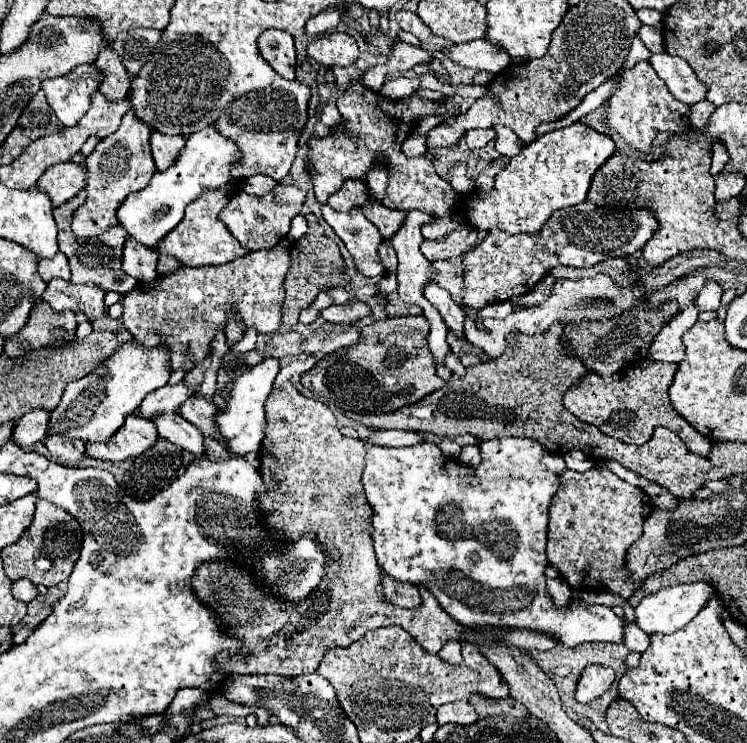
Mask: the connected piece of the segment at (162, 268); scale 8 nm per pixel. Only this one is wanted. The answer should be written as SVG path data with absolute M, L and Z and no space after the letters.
M160 254L160 258L158 258L158 274L160 276L164 276L166 272L176 272L178 268L182 268L182 264L174 258L174 256L168 256L168 254Z

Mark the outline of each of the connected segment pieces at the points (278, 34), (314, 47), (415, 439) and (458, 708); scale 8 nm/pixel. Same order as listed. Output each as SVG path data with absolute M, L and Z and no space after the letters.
M266 30L258 38L258 50L264 60L286 80L296 78L296 48L294 38L282 30Z
M334 32L312 40L308 54L324 66L352 66L358 60L358 42L350 34Z
M378 430L366 442L380 446L416 446L424 442L424 436L410 430Z
M450 702L446 706L440 706L436 712L436 724L444 726L448 722L454 724L474 724L478 720L474 708L466 702Z

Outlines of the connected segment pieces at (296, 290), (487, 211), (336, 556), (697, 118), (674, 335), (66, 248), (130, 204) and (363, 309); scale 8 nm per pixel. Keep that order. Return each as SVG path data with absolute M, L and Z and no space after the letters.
M308 214L306 222L308 222L308 232L300 240L296 240L290 248L292 264L290 264L290 272L286 274L286 280L284 280L286 298L284 298L284 304L282 304L282 322L284 324L296 324L298 314L304 308L308 308L320 292L336 288L340 284L342 276L344 276L344 270L346 270L340 248L336 246L336 242L332 238L328 238L322 232L322 226L320 226L318 218L314 214Z
M584 122L542 134L516 154L510 164L496 176L494 190L488 194L472 192L460 200L458 208L466 210L470 224L478 230L504 230L510 234L538 232L552 212L586 200L594 172L614 154L614 140Z
M286 366L280 368L280 372L278 372L278 376L276 376L276 382L274 382L274 388L272 388L272 392L270 392L270 396L268 396L268 400L266 400L266 420L268 420L268 424L266 424L266 438L264 438L262 450L260 450L260 452L262 452L262 454L260 454L260 460L262 460L260 476L262 476L262 480L264 480L268 492L258 498L258 500L260 500L260 510L262 510L262 520L268 524L268 528L272 528L272 530L276 532L276 538L282 538L282 540L288 540L288 542L294 542L294 540L298 540L298 538L304 536L304 534L316 534L318 540L320 540L320 542L328 548L328 552L330 552L330 566L326 568L328 576L326 576L326 580L320 584L320 588L318 588L316 592L312 592L304 602L300 602L298 606L286 606L286 604L282 604L282 602L278 602L278 600L274 600L274 598L268 598L268 596L260 590L260 586L254 584L254 580L252 580L252 578L244 572L244 568L238 566L238 564L232 564L232 562L200 564L198 570L196 570L196 574L194 574L194 578L192 578L192 588L194 588L196 596L198 596L200 600L204 600L210 608L214 608L214 612L220 614L220 618L230 626L230 634L236 636L236 638L240 638L240 640L244 640L246 652L248 652L248 660L246 660L246 662L242 662L242 660L238 660L238 658L228 658L226 654L220 654L220 656L218 656L218 662L220 662L220 664L224 666L224 670L230 672L230 674L280 674L280 676L312 674L312 672L318 670L318 664L322 662L322 656L324 656L330 648L348 646L348 644L360 640L360 636L366 634L368 630L376 630L376 628L382 628L382 626L400 626L400 628L404 628L408 634L414 636L414 640L416 640L424 650L428 650L428 652L432 652L432 654L436 654L436 652L442 648L442 644L446 644L446 640L452 640L454 636L458 636L458 638L462 636L462 640L466 640L466 636L470 636L470 632L476 632L476 630L470 630L468 626L462 626L462 624L458 624L456 620L452 620L452 618L440 608L438 600L436 600L424 586L420 588L422 608L418 606L418 608L414 608L414 610L406 610L406 608L394 606L394 604L390 604L390 602L386 600L386 596L384 596L384 592L382 592L382 584L380 584L380 566L378 566L378 562L376 562L374 548L372 548L372 538L370 538L370 534L372 534L372 514L374 514L374 512L372 512L372 506L370 506L368 500L366 500L364 486L362 486L362 448L364 448L364 444L362 444L360 438L348 438L348 436L340 434L332 410L330 410L326 404L322 404L320 400L304 398L304 396L290 384L288 378L290 378L290 376L288 376L288 372L286 372Z
M702 100L698 104L692 104L690 106L690 124L694 128L704 128L714 110L716 110L716 106L710 100Z
M686 308L658 336L654 338L654 344L650 344L650 356L646 356L646 362L682 362L686 356L686 348L682 344L684 332L688 332L698 320L698 308Z
M82 188L82 192L78 196L68 200L66 204L54 208L54 220L58 224L58 244L60 244L60 250L66 254L66 258L70 262L70 268L72 268L72 278L70 280L74 284L94 282L106 292L114 290L114 292L120 292L120 294L128 294L138 284L138 280L134 280L132 276L126 276L122 272L122 244L126 240L126 230L122 226L114 226L114 228L108 228L104 234L100 234L98 238L92 238L92 240L82 240L82 238L74 236L72 230L70 230L72 214L84 200L86 200L86 190Z
M214 126L202 128L200 132L192 134L186 140L186 146L178 154L178 160L168 170L156 172L146 188L130 194L124 200L124 204L118 208L120 224L140 244L154 248L156 242L164 238L184 218L184 208L190 202L198 200L198 196L202 196L204 190L236 186L230 172L238 160L240 160L240 152L234 140L222 136Z
M348 302L342 306L328 306L326 310L322 310L322 318L334 324L358 324L364 318L370 318L372 310L368 304L364 302Z

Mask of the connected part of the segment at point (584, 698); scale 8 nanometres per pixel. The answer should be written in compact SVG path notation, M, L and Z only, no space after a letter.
M588 666L584 668L578 688L576 688L576 700L582 704L588 704L602 696L606 690L610 690L612 682L616 680L616 672L606 666Z

